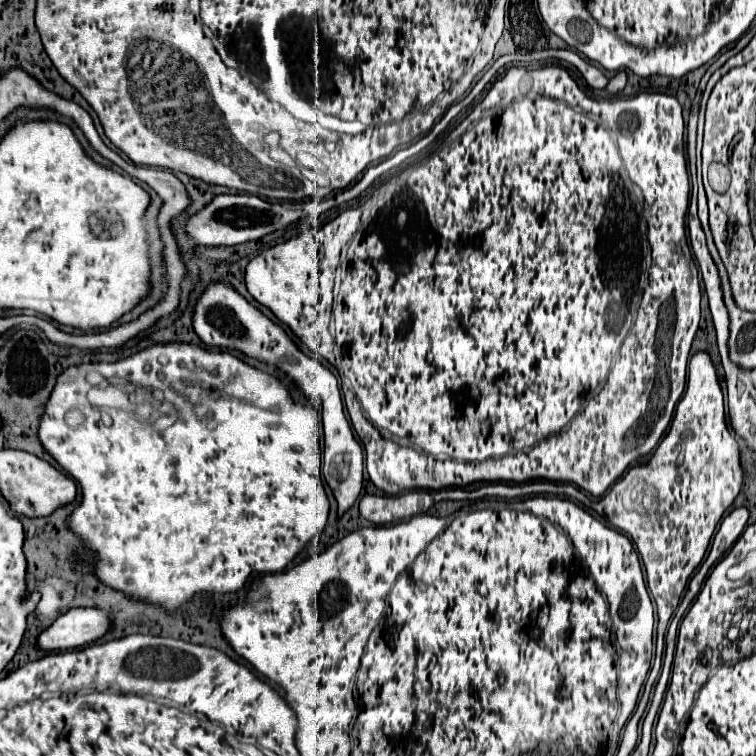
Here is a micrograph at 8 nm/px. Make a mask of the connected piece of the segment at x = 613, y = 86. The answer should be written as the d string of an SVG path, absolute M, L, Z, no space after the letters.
M618 72L616 76L610 78L610 82L608 82L608 86L606 86L606 92L616 94L616 92L620 92L624 86L626 86L626 72Z

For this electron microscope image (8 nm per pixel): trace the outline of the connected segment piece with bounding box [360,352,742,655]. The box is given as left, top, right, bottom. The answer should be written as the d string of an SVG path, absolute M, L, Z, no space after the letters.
M698 352L688 362L688 384L684 396L676 406L668 434L662 438L662 442L658 444L658 448L654 450L652 458L646 464L638 464L630 468L628 474L620 478L598 502L596 498L590 498L588 494L584 494L572 484L552 484L552 482L528 482L516 486L486 484L478 490L452 488L434 494L426 490L404 492L400 496L368 494L360 500L360 516L380 526L416 514L424 514L430 506L442 500L480 500L492 496L512 500L512 498L538 496L538 494L576 500L578 504L592 508L598 516L604 516L612 528L628 534L634 540L646 568L645 574L640 561L644 584L648 590L646 594L650 596L654 608L652 610L654 655L664 655L667 644L674 645L674 633L668 631L677 632L679 622L698 595L688 592L690 580L698 572L700 564L706 560L714 536L718 534L720 524L726 518L724 512L734 502L740 488L742 488L742 468L738 456L738 442L730 436L730 430L724 420L724 396L718 384L716 368L712 366L712 360L708 358L706 352Z

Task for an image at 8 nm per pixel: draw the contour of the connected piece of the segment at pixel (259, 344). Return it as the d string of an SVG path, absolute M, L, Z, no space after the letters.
M222 280L210 282L204 288L204 292L200 294L194 306L192 324L204 344L218 346L224 350L240 350L246 356L254 356L262 362L270 362L281 373L286 374L289 380L298 384L301 395L320 414L322 412L322 424L324 424L322 474L338 502L338 514L344 514L348 508L352 508L362 494L362 446L354 438L354 432L346 420L336 376L318 360L298 350L298 346L288 338L288 334L278 324L274 324L254 304L250 304L236 288L232 288Z

